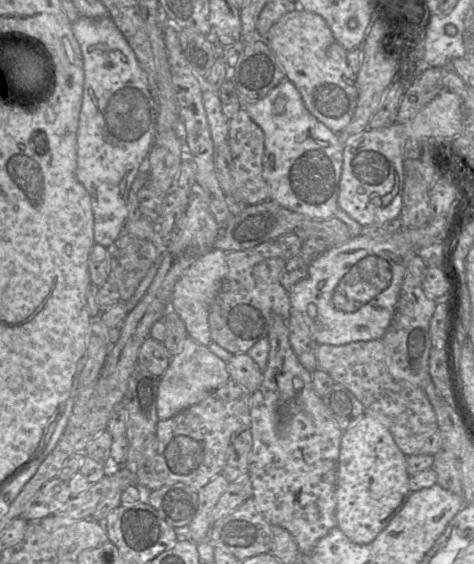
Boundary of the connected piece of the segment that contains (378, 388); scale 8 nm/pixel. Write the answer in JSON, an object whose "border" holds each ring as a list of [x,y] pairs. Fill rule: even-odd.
{"border":[[[381,339],[344,345],[318,344],[315,356],[319,369],[351,391],[363,404],[365,413],[389,429],[405,456],[415,455],[428,431],[438,430],[436,414],[423,389],[407,381],[397,381],[390,374]]]}

